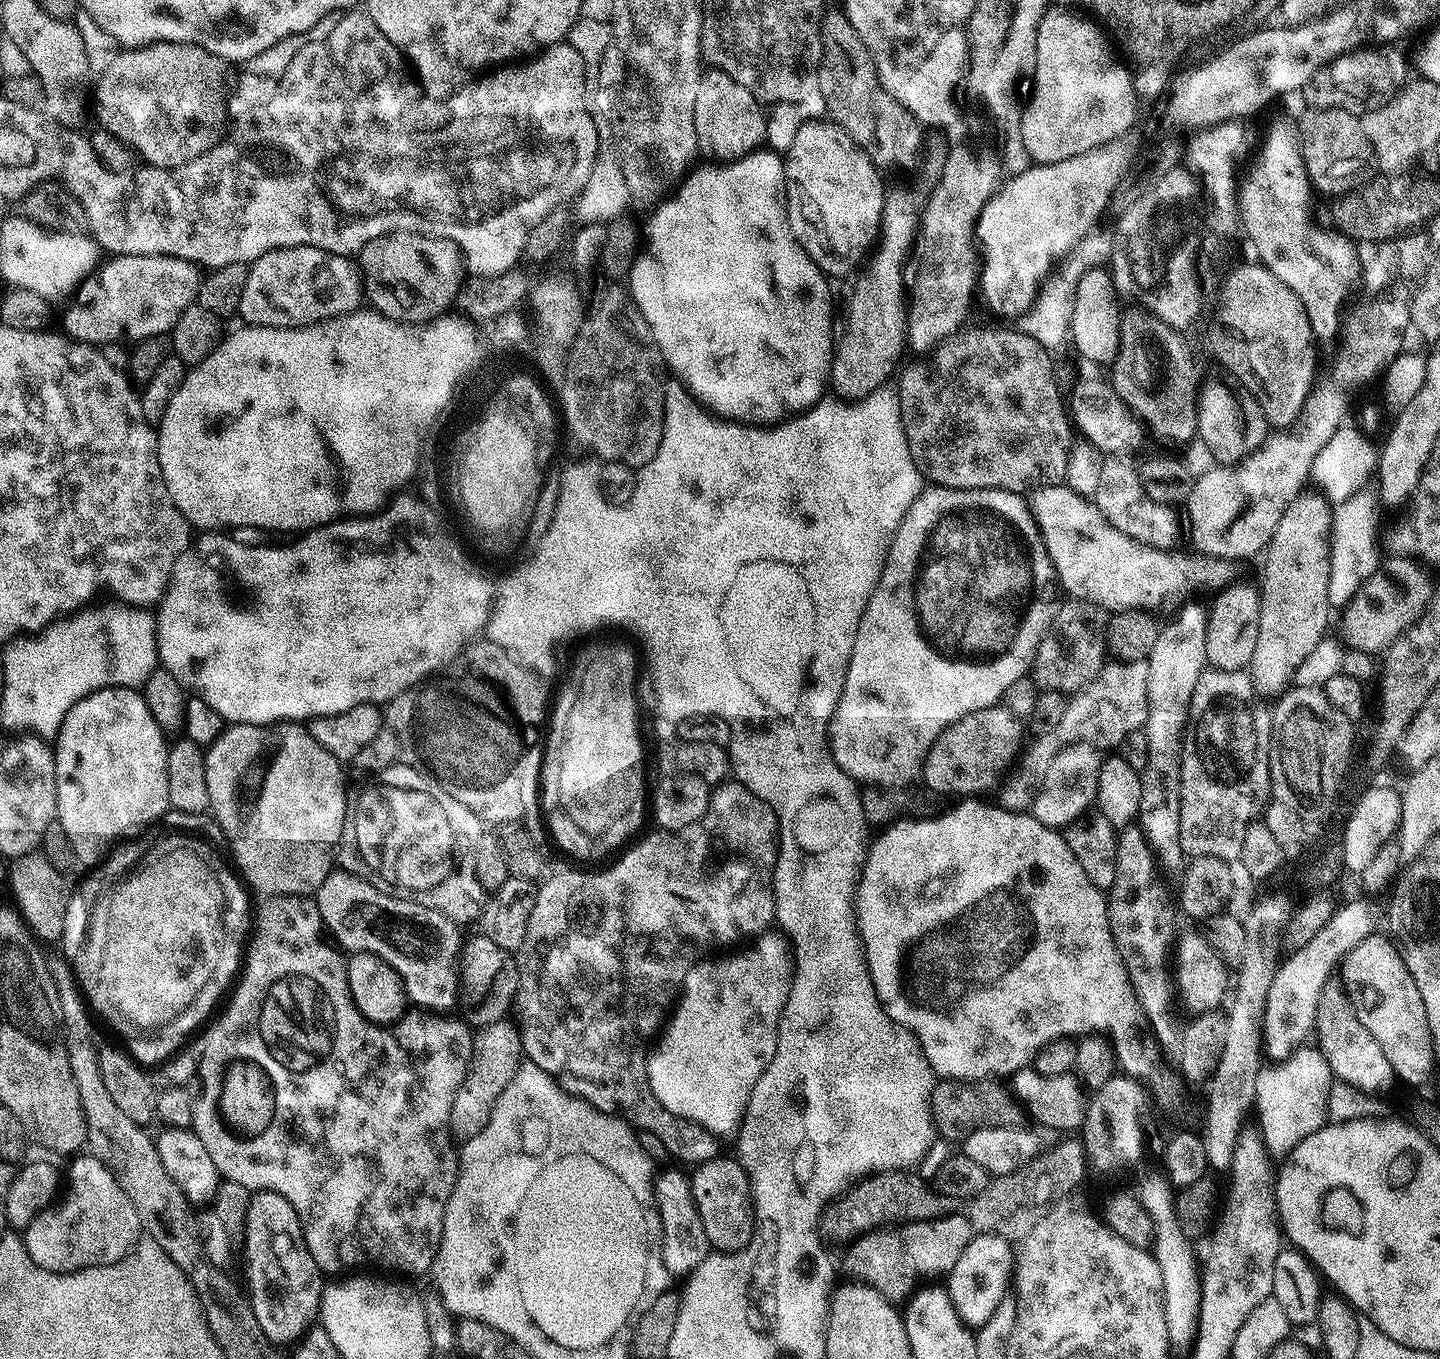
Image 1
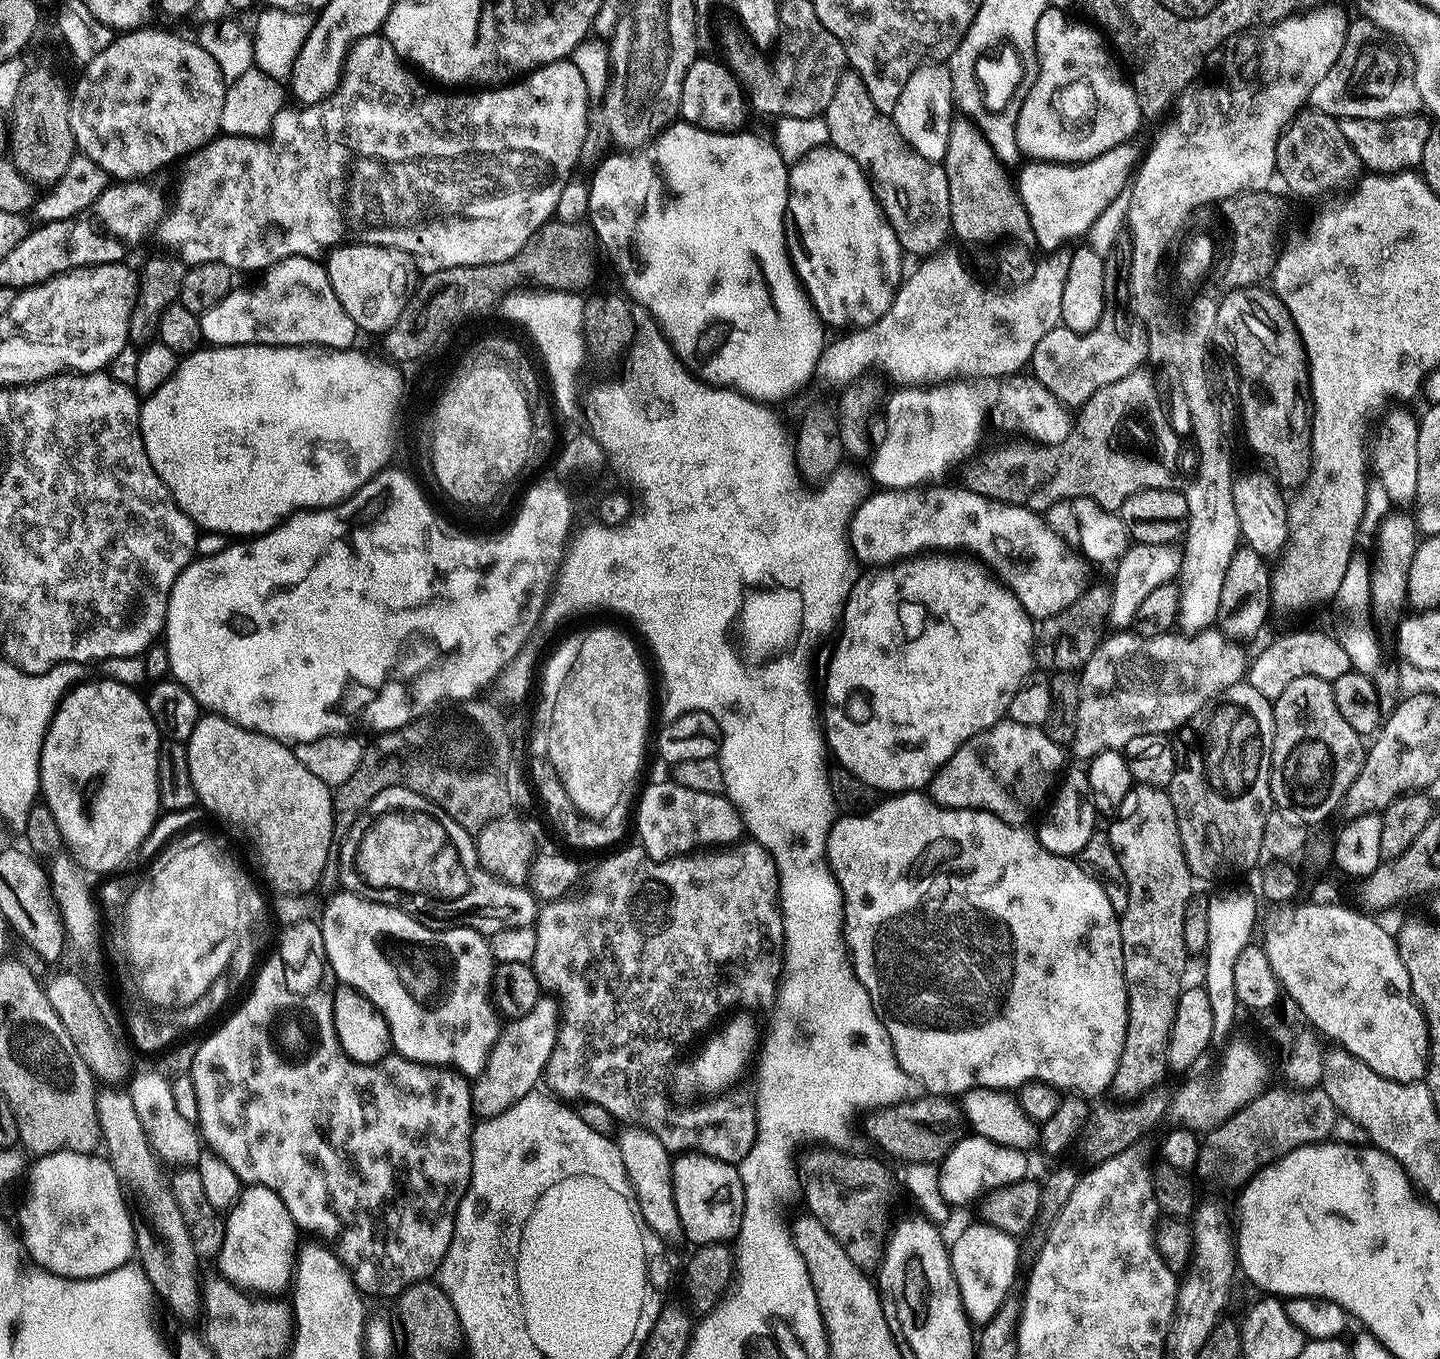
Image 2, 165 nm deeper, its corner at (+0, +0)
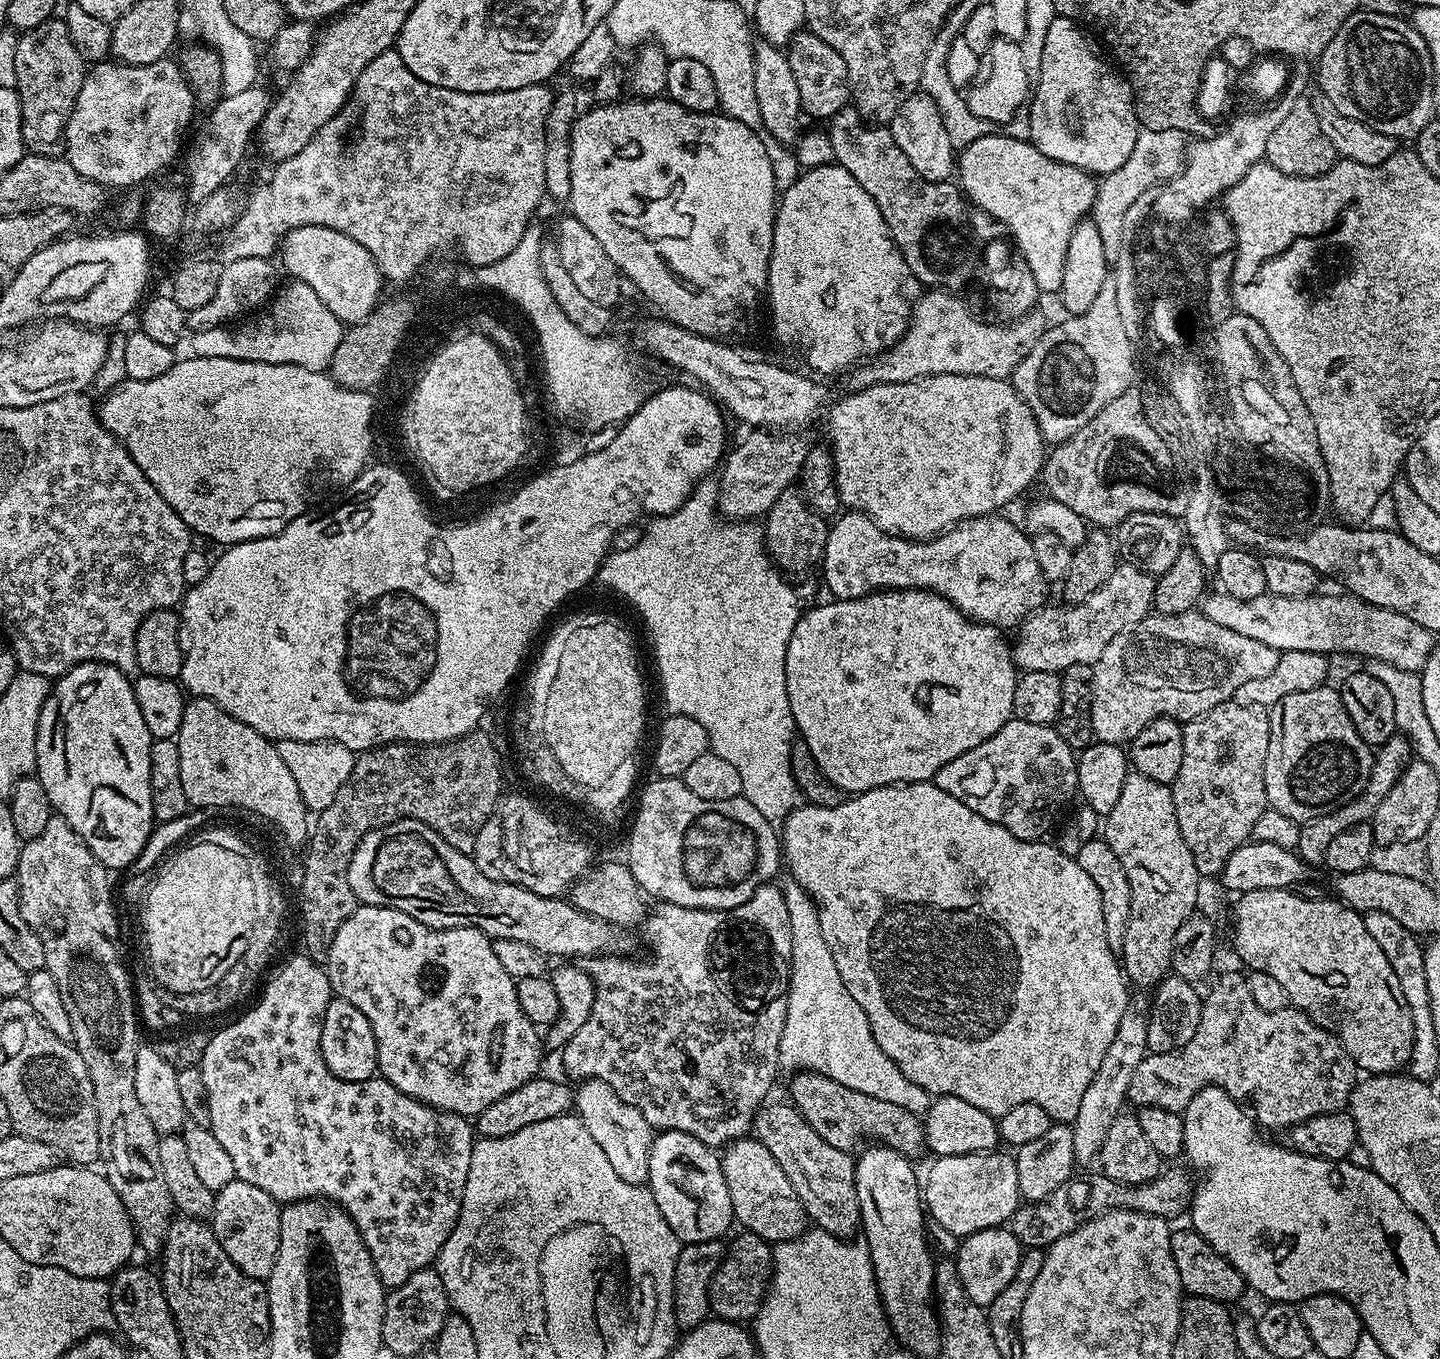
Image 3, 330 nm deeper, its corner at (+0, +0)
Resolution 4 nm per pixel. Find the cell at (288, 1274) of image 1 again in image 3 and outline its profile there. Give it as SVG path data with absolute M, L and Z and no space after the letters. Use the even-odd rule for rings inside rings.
M234 1179L216 1193L210 1227L218 1242L226 1250L230 1262L250 1278L267 1281L274 1270L280 1245L281 1205L266 1190L250 1186L250 1182Z

